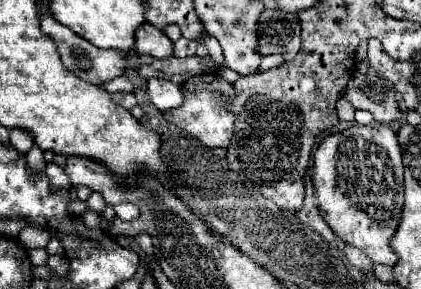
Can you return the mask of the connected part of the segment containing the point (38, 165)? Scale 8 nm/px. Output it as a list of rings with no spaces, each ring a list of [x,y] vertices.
[[[32,147],[32,149],[26,153],[26,161],[28,161],[28,165],[30,165],[32,171],[44,171],[46,161],[44,161],[42,151],[40,151],[38,147]]]

